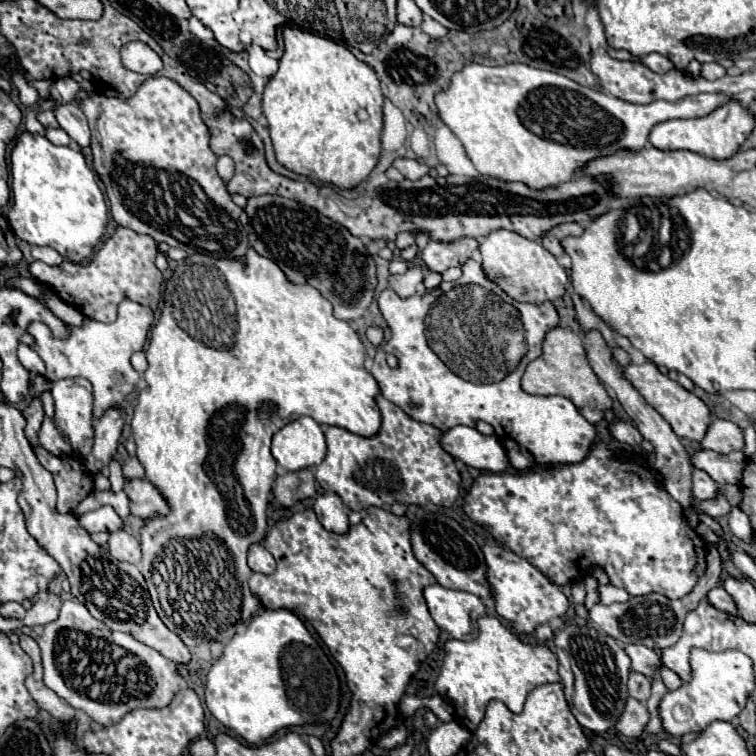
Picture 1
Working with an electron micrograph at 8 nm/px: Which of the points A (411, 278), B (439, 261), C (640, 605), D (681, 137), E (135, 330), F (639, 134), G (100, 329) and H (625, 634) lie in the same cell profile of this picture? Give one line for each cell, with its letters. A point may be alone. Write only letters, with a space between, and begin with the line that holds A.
A
B
C H
D
E G
F

